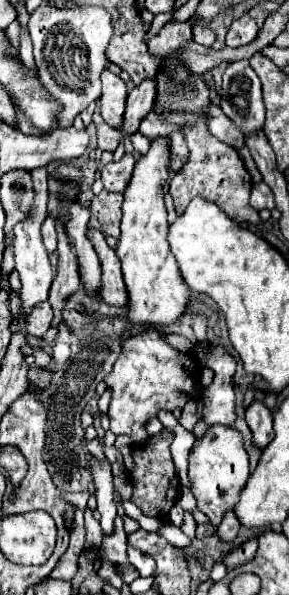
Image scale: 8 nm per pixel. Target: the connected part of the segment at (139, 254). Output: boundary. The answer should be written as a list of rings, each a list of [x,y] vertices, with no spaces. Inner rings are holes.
[[[159,136],[153,140],[149,152],[137,160],[129,186],[125,188],[117,256],[123,266],[123,280],[129,294],[125,316],[129,324],[153,322],[171,326],[179,322],[181,316],[187,312],[193,296],[193,290],[185,284],[185,278],[181,278],[183,274],[167,242],[169,222],[167,208],[163,202],[163,184],[167,182],[167,178],[169,178],[169,138]]]

